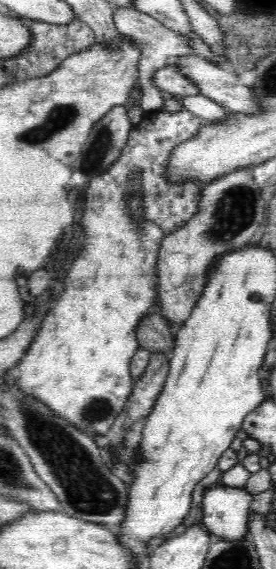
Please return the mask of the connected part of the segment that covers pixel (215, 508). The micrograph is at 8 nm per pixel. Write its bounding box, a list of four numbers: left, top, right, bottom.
[202,487,252,542]

